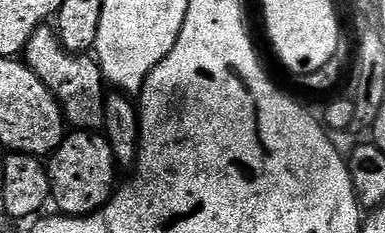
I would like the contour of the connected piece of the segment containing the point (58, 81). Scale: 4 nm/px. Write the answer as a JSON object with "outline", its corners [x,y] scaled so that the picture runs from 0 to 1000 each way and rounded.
{"outline":[[[109,112],[96,120],[75,167],[60,258],[75,279],[75,296],[135,386],[158,446],[171,519],[192,554],[239,571],[268,554],[268,455],[278,395],[268,373],[262,288],[252,279],[239,236],[190,236],[161,197],[135,116]]]}

